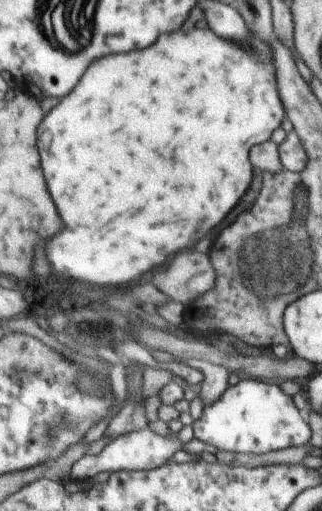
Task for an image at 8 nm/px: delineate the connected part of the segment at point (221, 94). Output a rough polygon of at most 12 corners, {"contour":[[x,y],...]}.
{"contour":[[209,25],[87,69],[37,147],[59,277],[221,225],[286,116]]}

